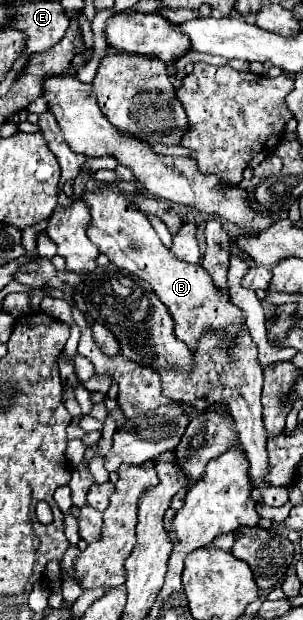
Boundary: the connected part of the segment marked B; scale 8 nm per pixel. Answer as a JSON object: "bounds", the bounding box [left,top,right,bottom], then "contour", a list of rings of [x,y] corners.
{"bounds":[84,187,246,351],"contour":[[[108,187],[98,193],[86,191],[84,203],[88,205],[92,217],[86,229],[88,239],[98,245],[100,253],[104,253],[116,267],[126,269],[152,285],[158,299],[170,309],[176,337],[186,343],[190,351],[198,349],[200,337],[210,329],[224,331],[228,339],[234,339],[240,333],[242,325],[246,323],[244,311],[230,303],[228,293],[214,285],[212,277],[202,265],[188,265],[176,259],[170,249],[162,245],[150,221],[140,209],[136,209],[128,199],[124,199],[120,193],[110,191]]]}

